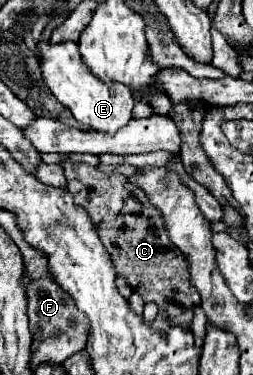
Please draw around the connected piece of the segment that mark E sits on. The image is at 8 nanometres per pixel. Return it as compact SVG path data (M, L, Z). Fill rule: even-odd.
M55 18L47 30L43 32L43 38L39 42L39 54L41 54L41 72L43 78L49 86L49 90L55 94L55 98L67 106L71 110L71 114L75 116L75 120L79 124L85 124L85 128L89 130L97 130L109 136L115 136L119 128L127 126L131 120L131 110L135 100L131 98L131 92L127 90L127 86L123 84L105 84L103 80L95 78L81 62L79 58L79 50L75 42L63 42L57 46L49 44L49 34L55 28L55 24L59 24L61 18Z

